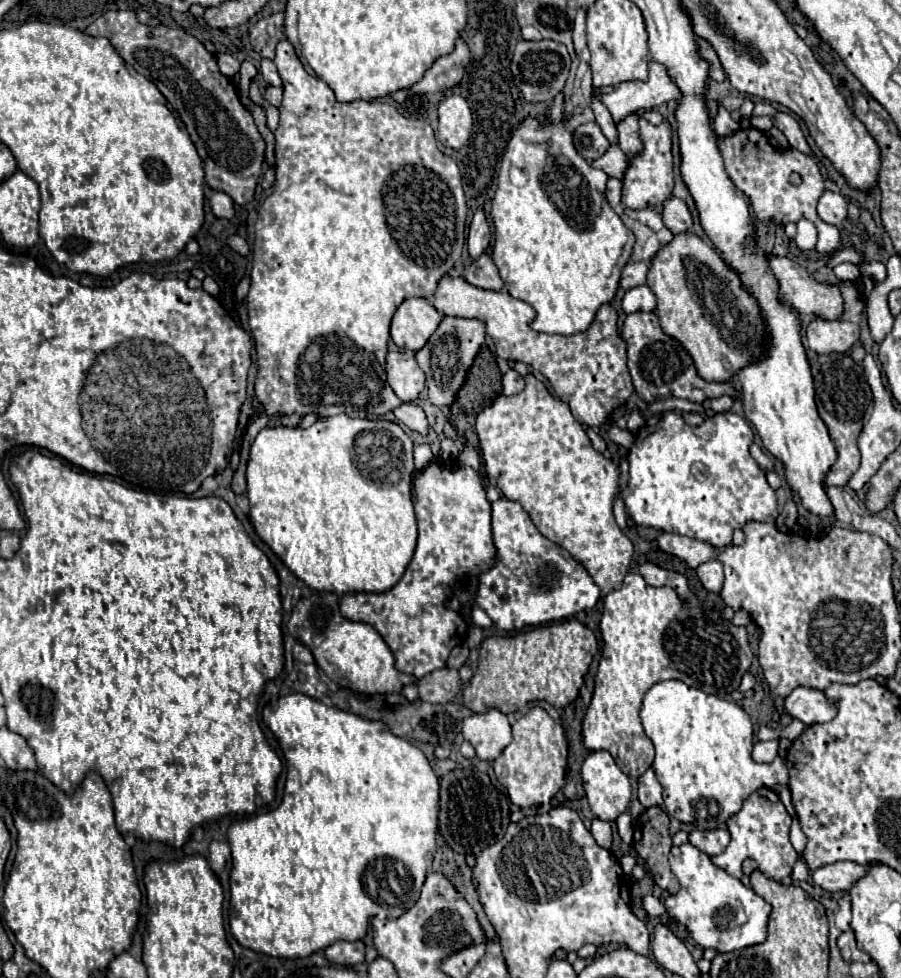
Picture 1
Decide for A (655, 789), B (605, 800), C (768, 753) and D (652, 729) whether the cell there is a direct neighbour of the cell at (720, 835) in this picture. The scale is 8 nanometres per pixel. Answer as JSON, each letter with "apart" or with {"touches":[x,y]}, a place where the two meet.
{"A":"apart","B":"apart","C":"apart","D":{"touches":[710,828]}}

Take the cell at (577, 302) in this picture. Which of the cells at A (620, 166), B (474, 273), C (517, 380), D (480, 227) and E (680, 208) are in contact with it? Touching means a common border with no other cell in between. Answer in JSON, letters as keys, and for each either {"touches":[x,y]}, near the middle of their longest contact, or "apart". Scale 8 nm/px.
{"A":{"touches":[599,168]},"B":{"touches":[498,272]},"C":"apart","D":{"touches":[491,227]},"E":"apart"}

